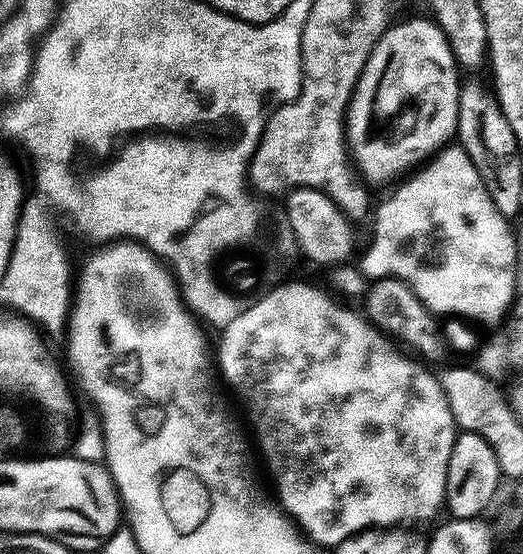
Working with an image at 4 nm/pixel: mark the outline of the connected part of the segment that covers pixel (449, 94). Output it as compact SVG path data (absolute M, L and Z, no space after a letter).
M433 19L406 20L395 28L394 25L387 27L358 75L344 115L348 152L363 181L371 180L374 184L397 181L401 172L409 173L451 143L458 127L460 79L457 70L450 43Z

